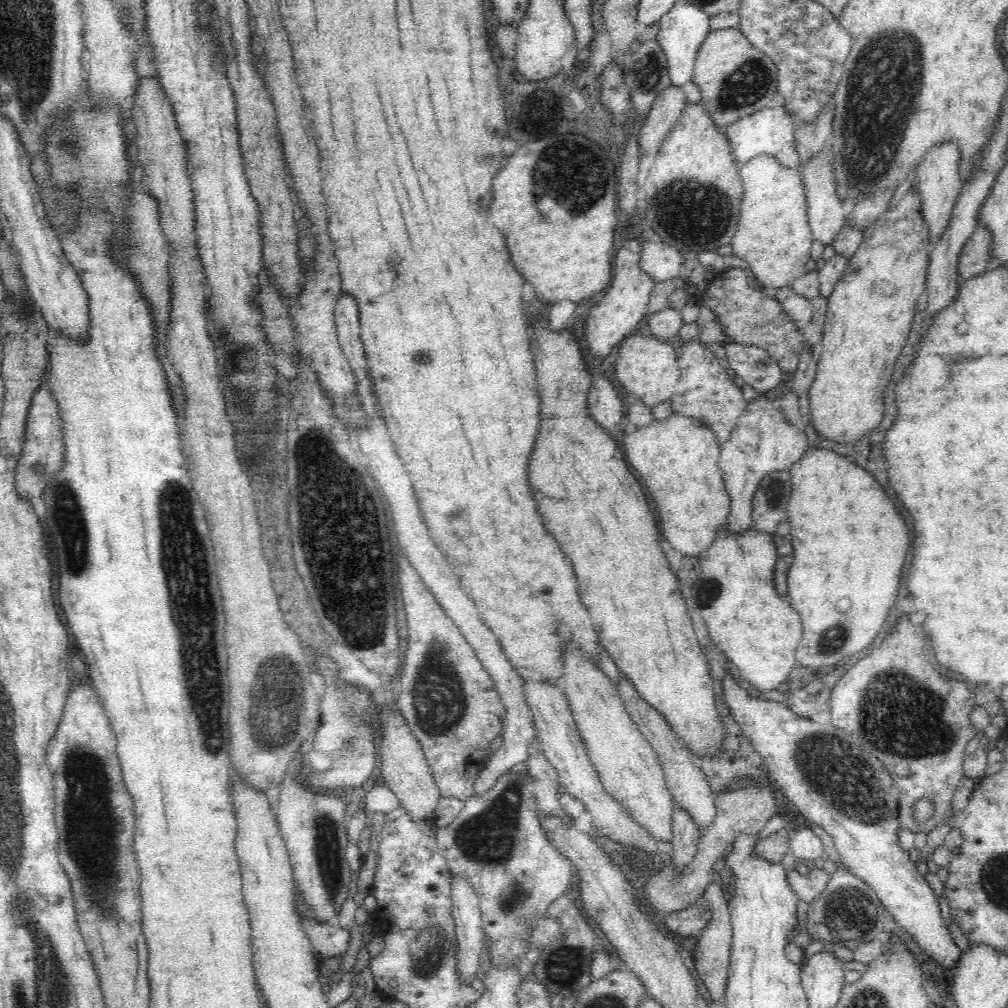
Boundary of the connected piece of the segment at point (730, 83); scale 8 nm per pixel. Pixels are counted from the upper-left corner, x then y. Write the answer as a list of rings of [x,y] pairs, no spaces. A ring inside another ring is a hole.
[[[740,28],[710,32],[695,61],[692,82],[698,85],[706,111],[718,127],[728,126],[744,115],[773,105],[778,97],[778,68],[764,53],[750,44]]]

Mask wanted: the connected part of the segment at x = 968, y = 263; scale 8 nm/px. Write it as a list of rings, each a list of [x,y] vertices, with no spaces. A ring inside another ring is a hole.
[[[979,225],[962,246],[958,260],[957,282],[981,275],[980,273],[986,272],[988,268],[994,268],[990,266],[990,244],[990,229]]]

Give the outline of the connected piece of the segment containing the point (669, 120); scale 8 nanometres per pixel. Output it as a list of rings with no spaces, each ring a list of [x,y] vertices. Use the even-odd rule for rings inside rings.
[[[668,85],[660,91],[638,132],[640,158],[659,150],[662,141],[688,106],[686,94],[680,87]]]

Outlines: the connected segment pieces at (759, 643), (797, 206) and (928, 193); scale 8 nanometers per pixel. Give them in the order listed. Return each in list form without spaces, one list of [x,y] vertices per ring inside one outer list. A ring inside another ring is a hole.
[[[722,525],[718,528],[710,547],[700,552],[697,558],[698,574],[689,593],[700,610],[700,616],[707,624],[709,638],[716,643],[717,649],[736,665],[740,676],[756,689],[764,692],[778,688],[796,664],[802,623],[798,611],[790,605],[787,598],[780,597],[774,587],[774,566],[779,555],[773,542],[773,534],[752,527],[742,534],[737,534],[729,532]]]
[[[758,155],[745,165],[739,167],[739,178],[744,184],[744,200],[740,212],[740,224],[731,240],[732,253],[742,258],[756,287],[772,292],[783,286],[791,286],[796,277],[805,273],[804,266],[810,260],[812,248],[812,231],[808,227],[808,207],[806,189],[804,189],[801,172],[796,167],[785,167],[772,155]]]
[[[946,141],[939,145],[933,146],[922,157],[920,164],[917,166],[916,178],[913,186],[916,186],[918,195],[922,195],[922,218],[926,221],[926,228],[930,235],[930,242],[940,238],[945,228],[949,225],[949,220],[956,202],[957,196],[963,187],[963,181],[960,176],[960,149],[954,141]]]

